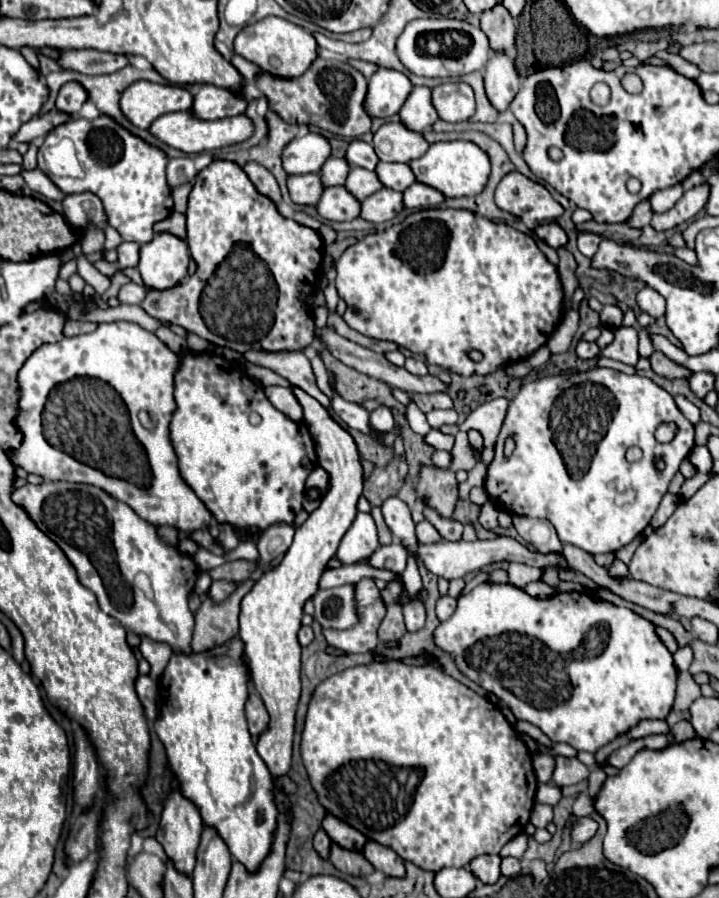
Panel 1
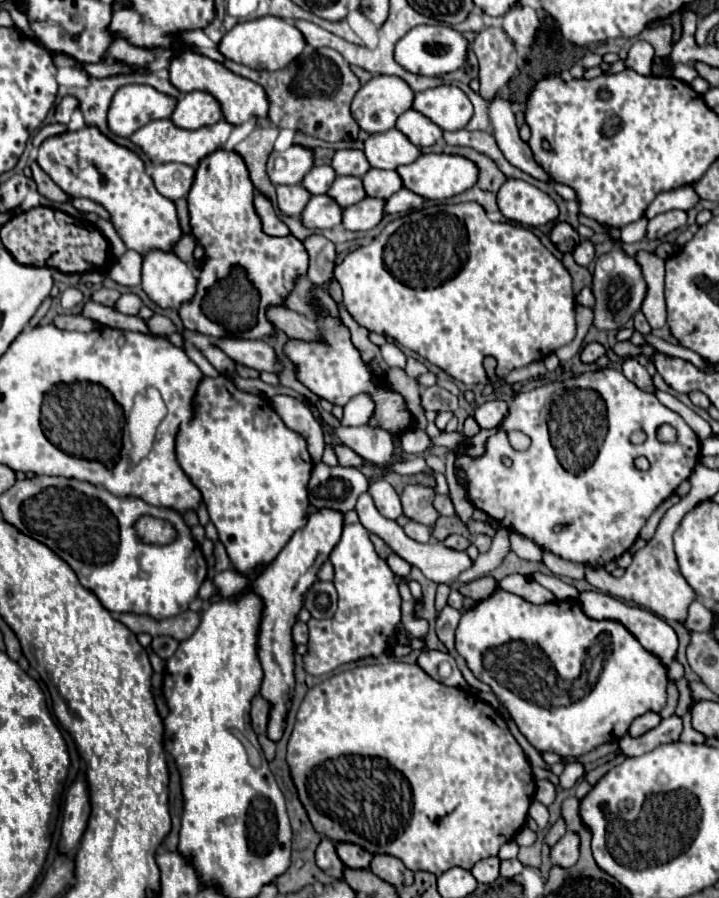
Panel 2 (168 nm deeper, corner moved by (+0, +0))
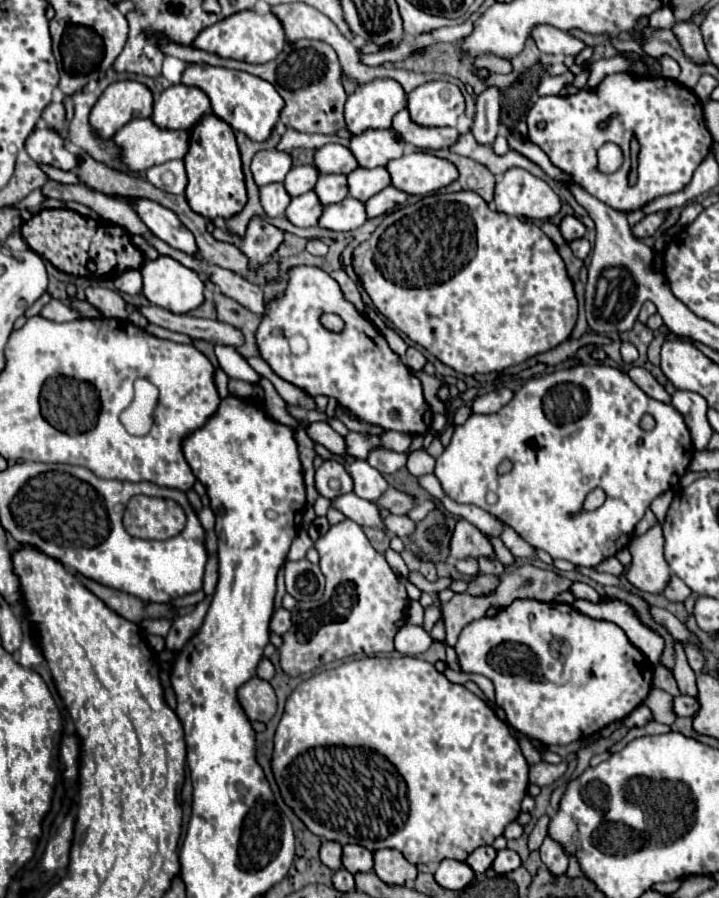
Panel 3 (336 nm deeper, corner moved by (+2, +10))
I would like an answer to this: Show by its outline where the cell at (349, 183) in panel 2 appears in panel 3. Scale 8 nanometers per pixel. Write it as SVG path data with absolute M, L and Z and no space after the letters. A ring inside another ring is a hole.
M327 174L319 176L315 184L315 194L321 202L321 206L331 206L341 202L347 196L347 186L345 186L345 176L343 174Z

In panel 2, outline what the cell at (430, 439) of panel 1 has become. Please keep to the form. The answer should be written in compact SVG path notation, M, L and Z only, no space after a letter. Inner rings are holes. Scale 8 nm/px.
M411 428L401 436L401 446L407 454L423 454L423 452L433 448L433 442L431 442L431 438L427 436L425 430Z

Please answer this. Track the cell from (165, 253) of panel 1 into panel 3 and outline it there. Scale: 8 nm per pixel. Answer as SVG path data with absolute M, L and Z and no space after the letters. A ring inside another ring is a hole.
M159 256L157 260L147 260L141 268L143 274L143 296L163 310L169 310L173 314L187 314L195 308L199 308L205 302L205 284L203 280L193 274L193 270L181 266L177 260L169 256Z

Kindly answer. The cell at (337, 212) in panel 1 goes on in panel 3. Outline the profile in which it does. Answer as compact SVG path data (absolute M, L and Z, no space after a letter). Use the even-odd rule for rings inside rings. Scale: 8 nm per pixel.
M313 190L309 194L303 194L301 198L293 198L291 204L285 210L285 218L301 228L317 226L317 218L321 216L323 206L317 202L317 194Z

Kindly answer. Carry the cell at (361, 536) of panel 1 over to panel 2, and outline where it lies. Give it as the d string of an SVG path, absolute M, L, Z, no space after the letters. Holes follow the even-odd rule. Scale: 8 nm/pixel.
M361 522L343 528L339 544L329 560L335 566L335 588L339 592L339 608L333 618L315 620L309 624L309 654L303 656L309 674L325 674L345 662L365 656L381 656L395 644L395 624L401 620L401 596L397 592L395 574L383 558L377 556L367 528Z

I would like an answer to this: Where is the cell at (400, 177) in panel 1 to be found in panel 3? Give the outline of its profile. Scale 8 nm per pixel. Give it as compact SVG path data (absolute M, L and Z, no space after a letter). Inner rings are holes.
M377 168L377 170L353 170L347 176L347 188L349 188L349 196L357 198L361 202L367 202L371 196L375 196L377 192L381 192L385 186L389 186L389 174L385 168Z

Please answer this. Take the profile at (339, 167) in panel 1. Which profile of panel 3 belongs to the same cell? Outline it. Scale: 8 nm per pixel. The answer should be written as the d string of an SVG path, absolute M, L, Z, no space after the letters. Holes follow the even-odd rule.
M297 166L297 168L291 168L285 176L285 190L291 198L295 196L301 196L309 190L313 190L313 182L317 182L317 170L313 170L313 166Z

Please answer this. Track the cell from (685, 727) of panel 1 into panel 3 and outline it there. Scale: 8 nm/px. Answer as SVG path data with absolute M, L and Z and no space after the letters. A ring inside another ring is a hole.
M661 664L653 670L653 688L661 688L661 690L669 692L671 696L679 694L679 688L677 688L677 682L675 682L673 674Z

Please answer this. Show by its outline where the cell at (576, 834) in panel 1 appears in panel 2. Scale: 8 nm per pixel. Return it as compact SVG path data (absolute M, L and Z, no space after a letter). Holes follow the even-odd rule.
M567 832L553 848L551 848L551 860L553 864L559 864L563 868L573 866L579 860L579 834L577 832Z

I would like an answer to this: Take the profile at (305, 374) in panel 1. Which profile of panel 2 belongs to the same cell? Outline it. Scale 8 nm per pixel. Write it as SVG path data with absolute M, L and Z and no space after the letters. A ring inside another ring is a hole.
M215 340L213 342L237 364L255 368L255 370L267 370L279 374L283 370L283 364L279 362L273 346L265 340Z

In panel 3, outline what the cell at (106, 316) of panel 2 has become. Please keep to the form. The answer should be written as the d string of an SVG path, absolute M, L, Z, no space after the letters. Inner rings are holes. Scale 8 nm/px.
M220 367L215 368L214 382L221 399L224 399L230 395L228 391L229 377Z

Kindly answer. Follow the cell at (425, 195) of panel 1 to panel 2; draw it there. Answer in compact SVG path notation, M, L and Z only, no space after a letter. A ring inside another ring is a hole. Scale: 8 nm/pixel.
M401 188L397 194L393 194L389 198L389 202L385 204L385 212L389 214L399 214L399 212L411 212L411 210L417 210L417 208L423 208L425 204L425 198L407 190L407 188Z

